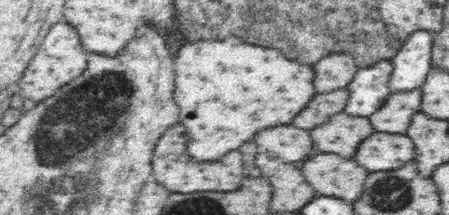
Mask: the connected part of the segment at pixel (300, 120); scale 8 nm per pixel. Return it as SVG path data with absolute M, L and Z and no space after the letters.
M337 89L325 95L315 95L313 101L293 119L293 125L301 129L313 129L329 121L333 115L341 113L345 109L347 99L349 99L347 89Z

